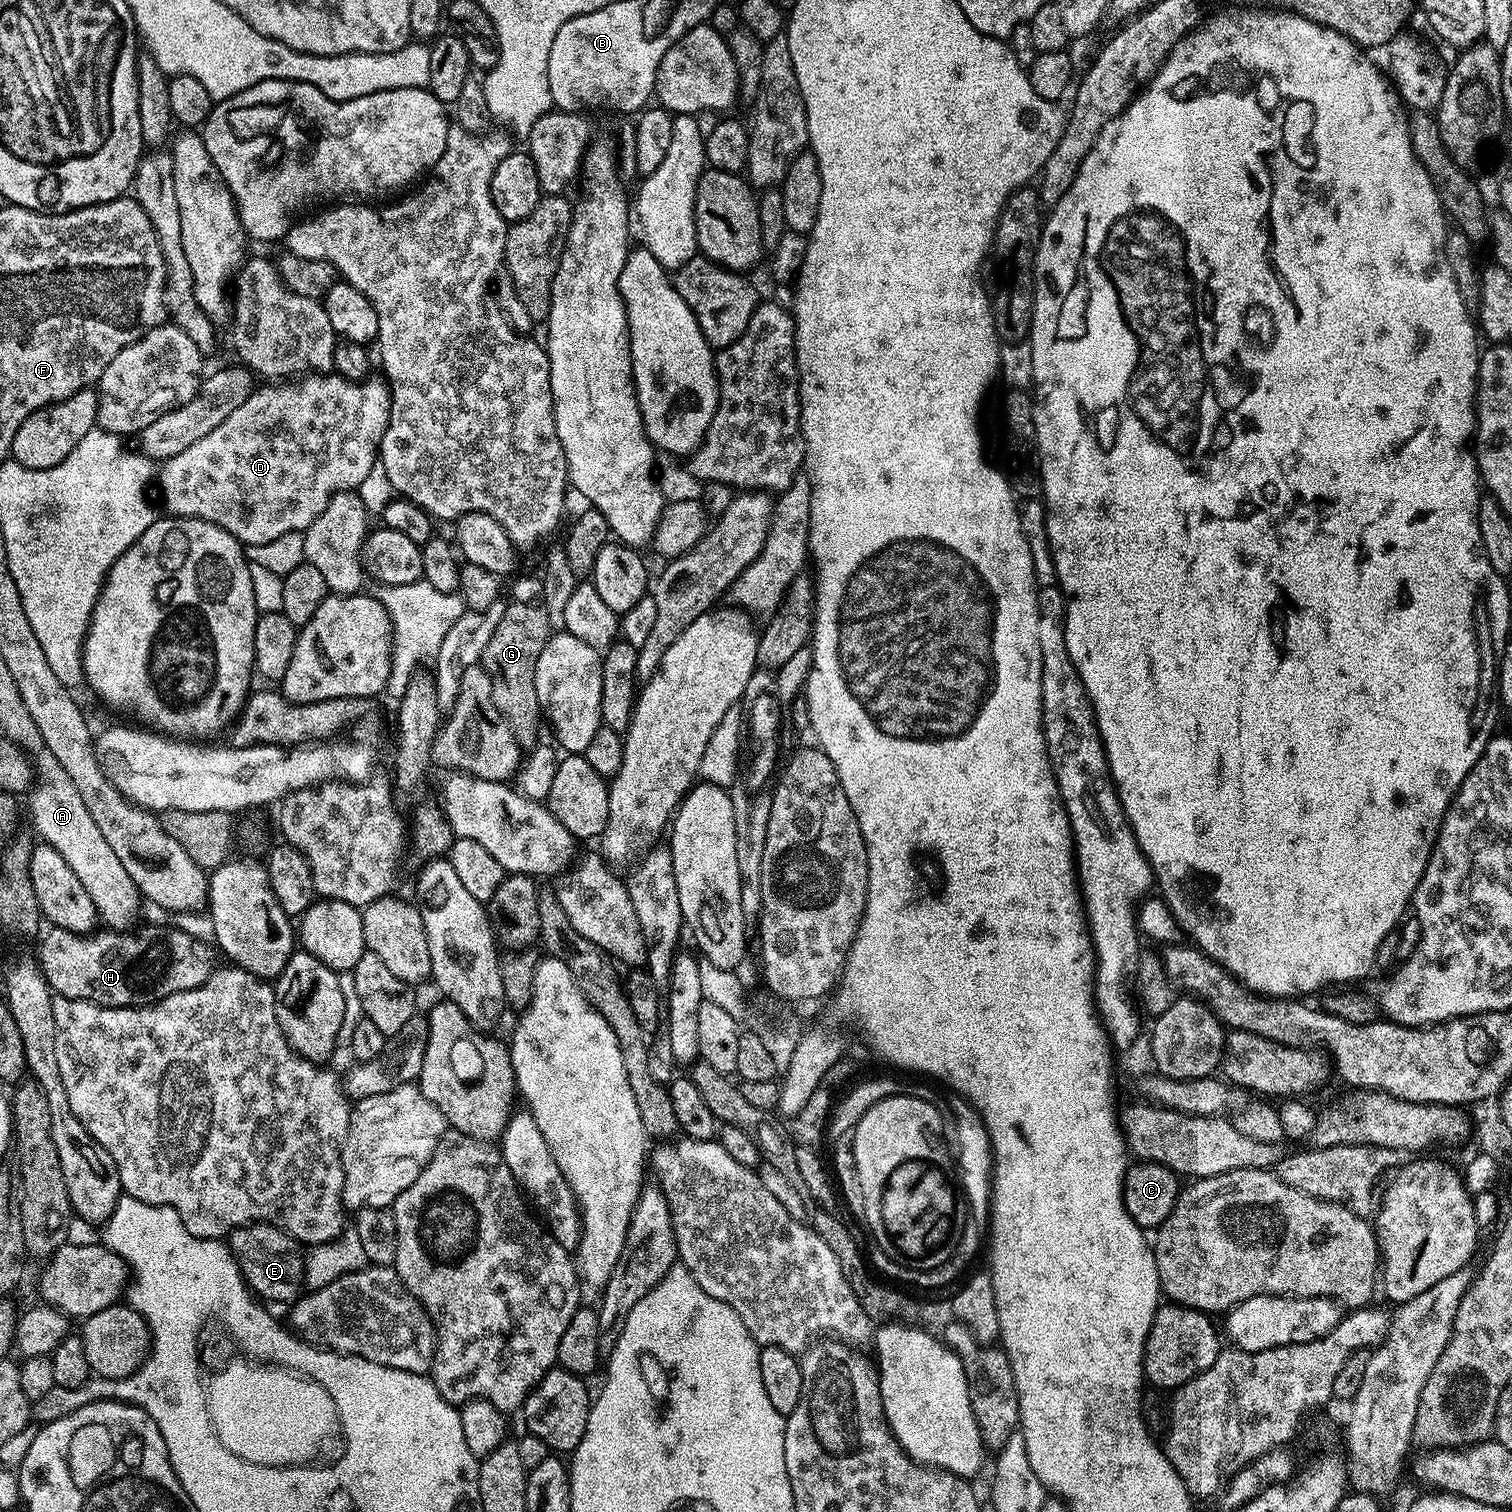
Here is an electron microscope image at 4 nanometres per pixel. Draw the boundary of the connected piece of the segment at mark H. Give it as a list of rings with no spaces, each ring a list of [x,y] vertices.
[[[175,926],[144,928],[141,932],[136,932],[137,930],[103,930],[104,932],[93,930],[85,934],[54,927],[49,927],[47,931],[48,933],[44,932],[39,937],[41,940],[38,963],[40,973],[52,987],[53,993],[75,1000],[94,1002],[107,1008],[131,1008],[161,1000],[170,994],[178,994],[182,990],[201,988],[212,977],[214,971],[213,949],[205,941],[196,940],[191,934]]]

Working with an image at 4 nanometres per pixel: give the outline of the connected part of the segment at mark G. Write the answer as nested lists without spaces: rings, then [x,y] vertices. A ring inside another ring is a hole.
[[[512,602],[505,607],[499,626],[491,632],[490,642],[486,642],[482,667],[492,676],[494,706],[498,706],[498,714],[502,714],[517,744],[524,750],[533,749],[541,739],[542,711],[535,696],[535,666],[553,632],[546,610],[539,603]]]

